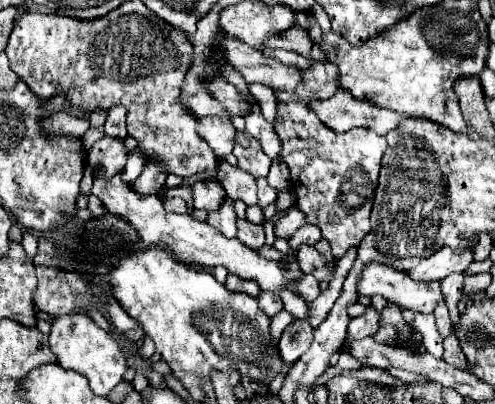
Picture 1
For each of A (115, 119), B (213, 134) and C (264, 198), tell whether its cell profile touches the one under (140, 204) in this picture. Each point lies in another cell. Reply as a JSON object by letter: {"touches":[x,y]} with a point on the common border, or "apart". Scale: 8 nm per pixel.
{"A":"apart","B":"apart","C":"apart"}

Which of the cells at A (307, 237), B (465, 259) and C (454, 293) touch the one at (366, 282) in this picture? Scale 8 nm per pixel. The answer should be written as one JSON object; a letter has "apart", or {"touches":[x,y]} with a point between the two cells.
{"A":"apart","B":{"touches":[420,281]},"C":{"touches":[440,290]}}

